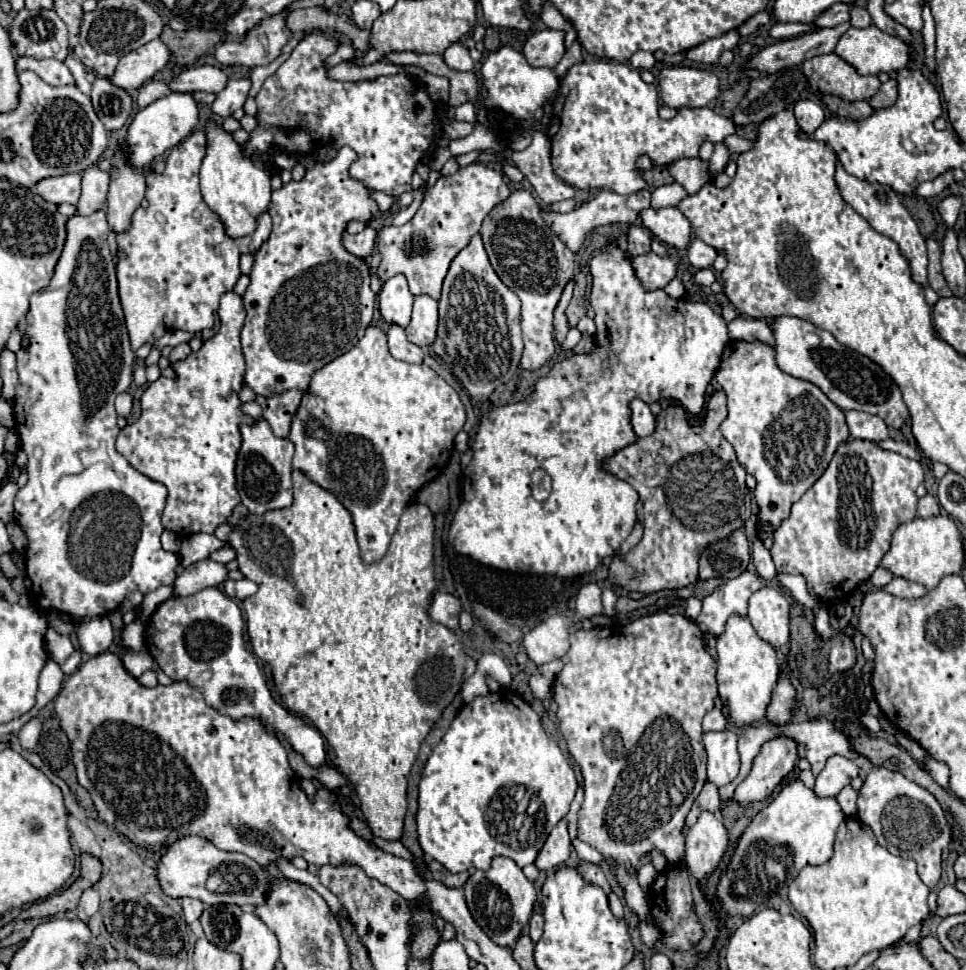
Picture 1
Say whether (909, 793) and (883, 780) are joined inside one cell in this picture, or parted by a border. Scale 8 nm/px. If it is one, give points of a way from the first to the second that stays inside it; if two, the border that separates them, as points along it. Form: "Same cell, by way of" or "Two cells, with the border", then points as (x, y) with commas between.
Same cell, by way of (898, 787)

